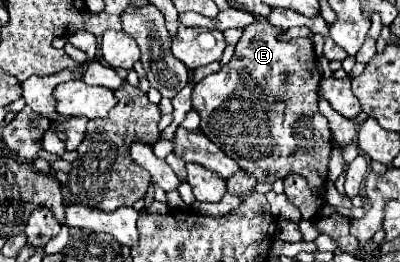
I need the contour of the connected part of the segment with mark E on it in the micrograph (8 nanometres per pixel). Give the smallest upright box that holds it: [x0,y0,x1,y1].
[193,17,333,205]

